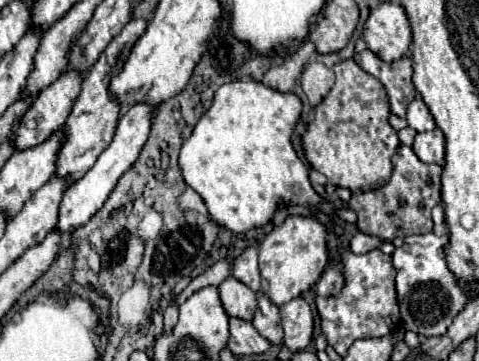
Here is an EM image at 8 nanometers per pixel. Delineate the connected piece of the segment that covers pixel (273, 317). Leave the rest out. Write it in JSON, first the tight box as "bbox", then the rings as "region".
{"bbox":[253,292,283,344],"region":[[[259,292],[257,294],[257,310],[255,310],[255,318],[253,318],[253,326],[257,328],[257,332],[267,338],[271,344],[281,344],[283,342],[283,328],[281,328],[281,316],[279,316],[279,308],[275,304],[269,302],[269,298]]]}

